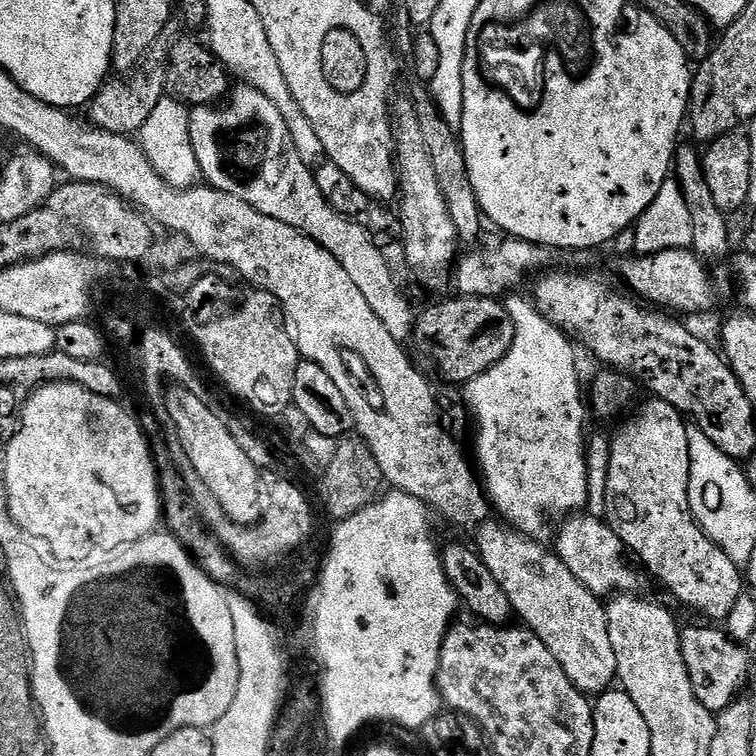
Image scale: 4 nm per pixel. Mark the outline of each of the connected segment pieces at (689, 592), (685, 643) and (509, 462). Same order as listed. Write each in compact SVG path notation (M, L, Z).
M655 398L649 401L649 404L635 409L636 417L612 440L612 449L608 452L608 477L604 480L603 519L614 530L614 534L618 534L625 549L631 555L633 552L658 579L665 580L669 590L682 603L701 608L712 619L709 621L724 622L746 588L741 569L707 536L692 515L688 497L690 428L685 417L677 408L670 406L670 402Z
M685 627L680 633L680 649L682 662L686 662L686 674L690 674L690 686L694 686L698 702L702 702L706 710L719 714L741 695L740 687L748 680L748 648L730 639L727 632L719 627L708 627L712 628Z
M535 307L511 309L512 321L514 321L514 342L510 350L505 354L493 368L478 374L478 378L469 380L463 385L464 400L468 403L468 408L472 411L472 416L476 419L476 460L480 463L478 466L479 475L482 477L482 487L485 496L488 497L488 503L494 509L495 515L503 523L513 527L518 532L523 532L525 536L536 538L541 534L544 523L548 516L567 517L569 514L576 514L581 511L580 508L588 500L588 464L584 461L584 412L586 416L586 400L580 397L581 377L575 372L574 354L576 348L573 341L569 340L560 329L549 322L543 314L537 312Z

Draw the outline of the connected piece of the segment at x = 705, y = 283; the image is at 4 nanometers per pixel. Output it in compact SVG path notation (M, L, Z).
M667 248L653 256L636 254L633 257L633 260L621 262L620 276L628 283L627 291L635 294L641 301L676 314L704 312L715 302L716 292L712 289L711 278L708 277L709 265L695 252L687 248Z

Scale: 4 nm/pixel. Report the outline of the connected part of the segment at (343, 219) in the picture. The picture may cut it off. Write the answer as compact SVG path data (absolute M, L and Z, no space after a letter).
M240 86L240 89L235 92L236 89L227 101L228 108L222 109L221 112L215 112L217 109L212 106L200 106L191 113L188 122L190 142L198 158L201 177L218 191L230 194L234 198L242 198L242 202L246 202L251 208L257 208L262 214L278 222L286 222L286 226L294 226L300 232L305 232L314 242L318 242L330 254L334 254L342 270L350 274L354 286L362 290L366 302L370 302L370 310L378 314L386 330L390 330L394 339L401 342L407 341L407 336L409 339L414 332L414 311L412 312L411 306L400 294L400 288L392 277L392 268L388 265L387 258L380 253L383 252L381 245L375 244L371 232L355 224L344 213L336 212L326 202L326 198L322 198L322 190L318 190L313 169L299 158L286 122L283 121L278 108L257 88Z

